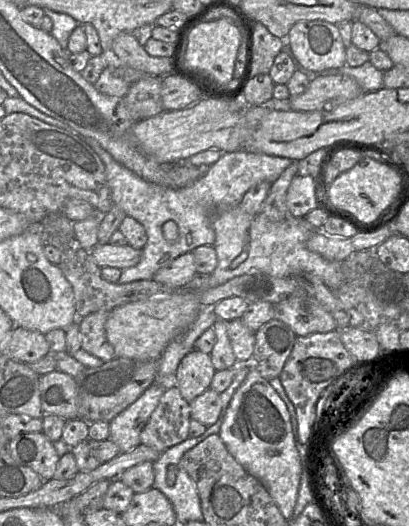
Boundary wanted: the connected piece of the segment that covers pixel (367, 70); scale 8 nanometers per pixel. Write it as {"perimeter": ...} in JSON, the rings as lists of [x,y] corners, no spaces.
{"perimeter":[[[288,46],[285,47],[286,52],[292,57],[296,64],[296,69],[301,70],[306,74],[310,80],[314,80],[320,75],[333,75],[333,74],[344,74],[348,75],[356,80],[363,92],[373,92],[384,88],[383,74],[384,72],[375,68],[371,62],[367,61],[361,66],[351,67],[347,64],[338,69],[326,69],[320,72],[313,72],[302,67],[293,56],[292,51]]]}

